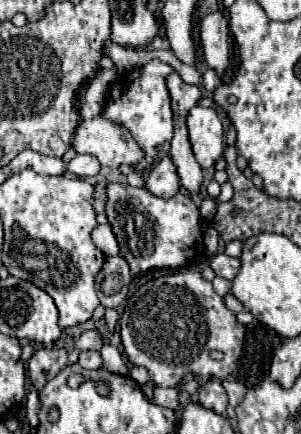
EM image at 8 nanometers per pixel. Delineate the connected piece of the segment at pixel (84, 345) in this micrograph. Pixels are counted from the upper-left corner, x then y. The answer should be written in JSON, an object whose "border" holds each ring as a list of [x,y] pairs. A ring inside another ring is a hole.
{"border":[[[84,331],[82,333],[82,337],[76,341],[76,347],[80,349],[80,351],[84,351],[84,349],[92,349],[92,351],[100,351],[102,349],[102,345],[104,345],[104,339],[98,335],[98,331]]]}

